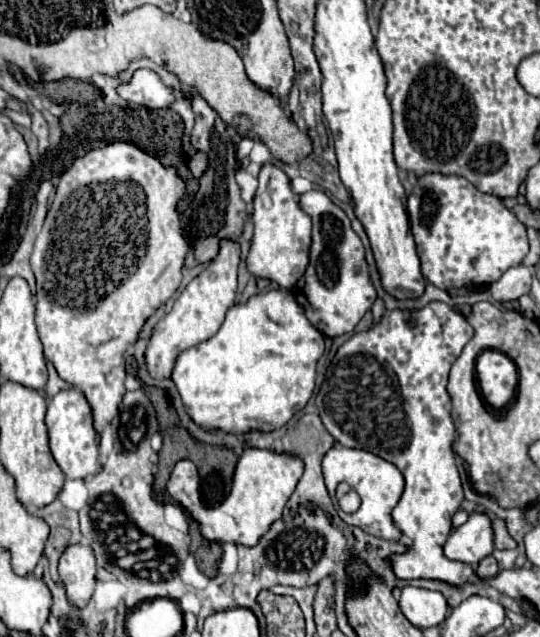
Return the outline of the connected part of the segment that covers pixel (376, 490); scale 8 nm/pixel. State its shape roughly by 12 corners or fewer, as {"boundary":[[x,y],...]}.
{"boundary":[[337,445],[323,457],[335,487],[349,483],[361,497],[345,523],[369,535],[399,541],[391,511],[403,493],[393,463]]}

